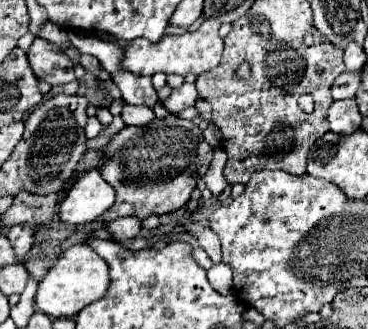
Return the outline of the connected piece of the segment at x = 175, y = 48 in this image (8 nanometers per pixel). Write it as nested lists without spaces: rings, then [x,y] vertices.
[[[207,19],[193,33],[185,33],[179,37],[177,35],[163,35],[163,39],[159,43],[149,43],[147,39],[133,39],[125,47],[125,59],[123,59],[121,67],[135,73],[135,75],[155,75],[159,71],[165,75],[171,75],[171,73],[201,75],[201,73],[211,71],[213,67],[219,65],[221,51],[223,51],[223,39],[219,37],[219,21]]]

